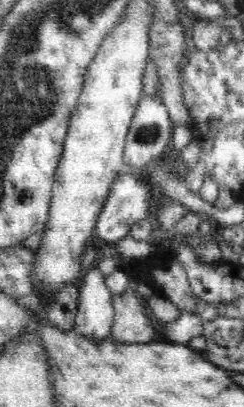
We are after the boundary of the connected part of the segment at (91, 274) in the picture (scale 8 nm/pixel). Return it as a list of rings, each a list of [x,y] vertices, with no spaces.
[[[88,267],[77,284],[76,330],[89,340],[99,342],[112,334],[115,313],[112,302],[114,294],[104,280],[105,277],[97,268]]]

